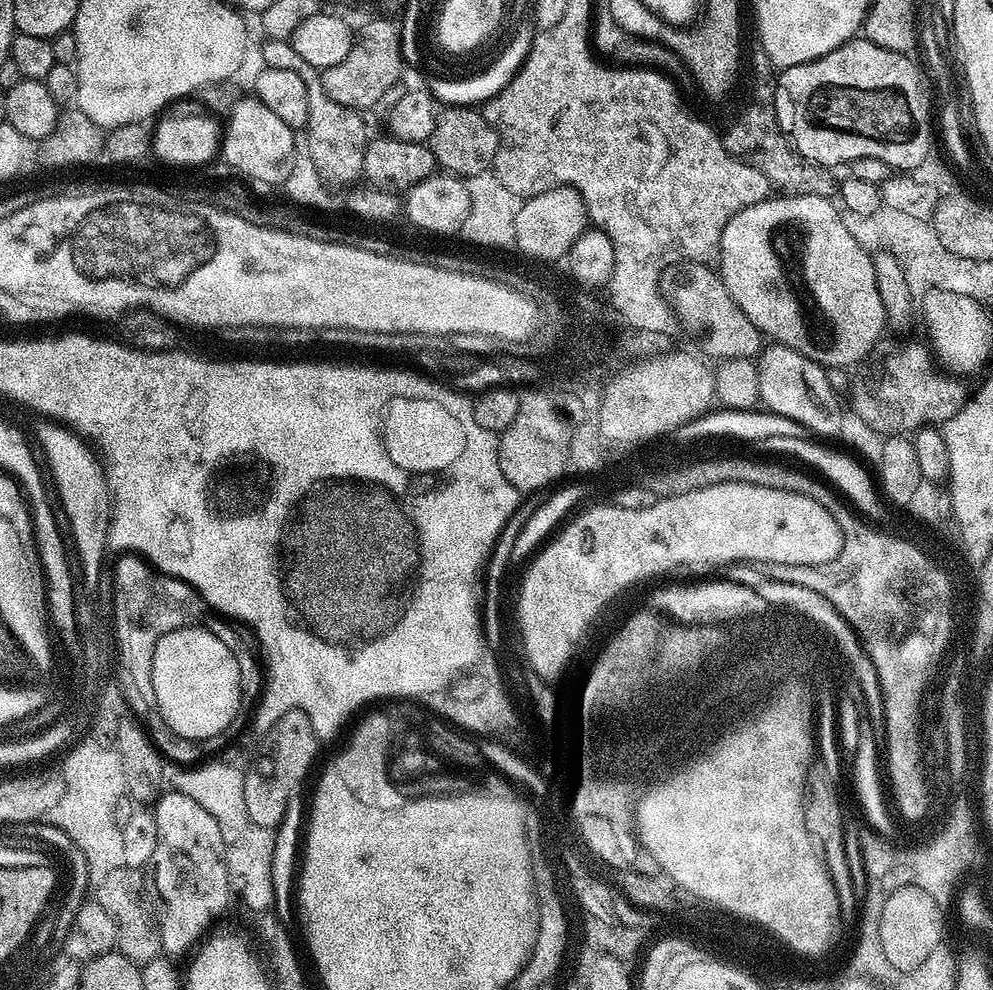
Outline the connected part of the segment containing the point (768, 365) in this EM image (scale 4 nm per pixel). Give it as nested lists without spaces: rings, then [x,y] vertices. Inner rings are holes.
[[[772,342],[761,351],[756,369],[760,404],[767,411],[800,422],[820,438],[835,437],[844,427],[846,412],[845,409],[840,409],[840,400],[836,397],[839,396],[837,389],[832,388],[826,380],[823,364],[808,360],[802,354],[798,354],[798,350],[790,350],[784,344]]]

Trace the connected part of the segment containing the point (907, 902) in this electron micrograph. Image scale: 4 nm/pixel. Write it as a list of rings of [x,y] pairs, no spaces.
[[[914,885],[889,892],[882,909],[882,949],[891,968],[907,974],[922,968],[935,947],[942,944],[944,936],[944,912],[925,890]]]

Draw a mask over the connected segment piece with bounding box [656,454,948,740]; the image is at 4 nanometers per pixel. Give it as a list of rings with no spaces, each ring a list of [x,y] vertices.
[[[720,454],[710,457],[709,460],[686,463],[684,471],[664,476],[664,479],[658,480],[656,487],[664,496],[677,496],[690,490],[702,490],[706,486],[722,484],[726,480],[747,480],[749,484],[784,488],[787,492],[809,496],[826,511],[833,513],[844,536],[842,550],[835,560],[821,564],[801,564],[798,568],[784,568],[784,572],[772,572],[772,577],[780,576],[777,581],[780,584],[790,582],[794,586],[806,586],[814,590],[819,596],[826,598],[842,614],[845,622],[855,629],[863,648],[873,662],[873,670],[877,672],[878,688],[884,699],[886,734],[892,732],[896,740],[908,740],[908,736],[912,736],[912,716],[916,716],[916,696],[920,696],[920,684],[924,684],[924,675],[928,673],[932,660],[936,660],[936,652],[940,652],[941,645],[944,645],[945,636],[948,636],[948,585],[944,583],[943,576],[940,576],[916,549],[908,547],[908,544],[885,538],[850,536],[848,510],[837,510],[839,497],[823,479],[812,474],[807,476],[796,468],[787,468],[786,465],[775,464],[772,460],[776,461],[772,458],[761,458],[756,464],[752,464],[751,461],[732,460],[727,454]]]

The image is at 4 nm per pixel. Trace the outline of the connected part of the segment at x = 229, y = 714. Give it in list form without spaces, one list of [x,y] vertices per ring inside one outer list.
[[[185,626],[166,634],[154,650],[152,681],[158,713],[168,724],[169,730],[190,740],[208,739],[226,730],[240,709],[240,679],[234,654],[220,637],[209,632],[207,627]]]

